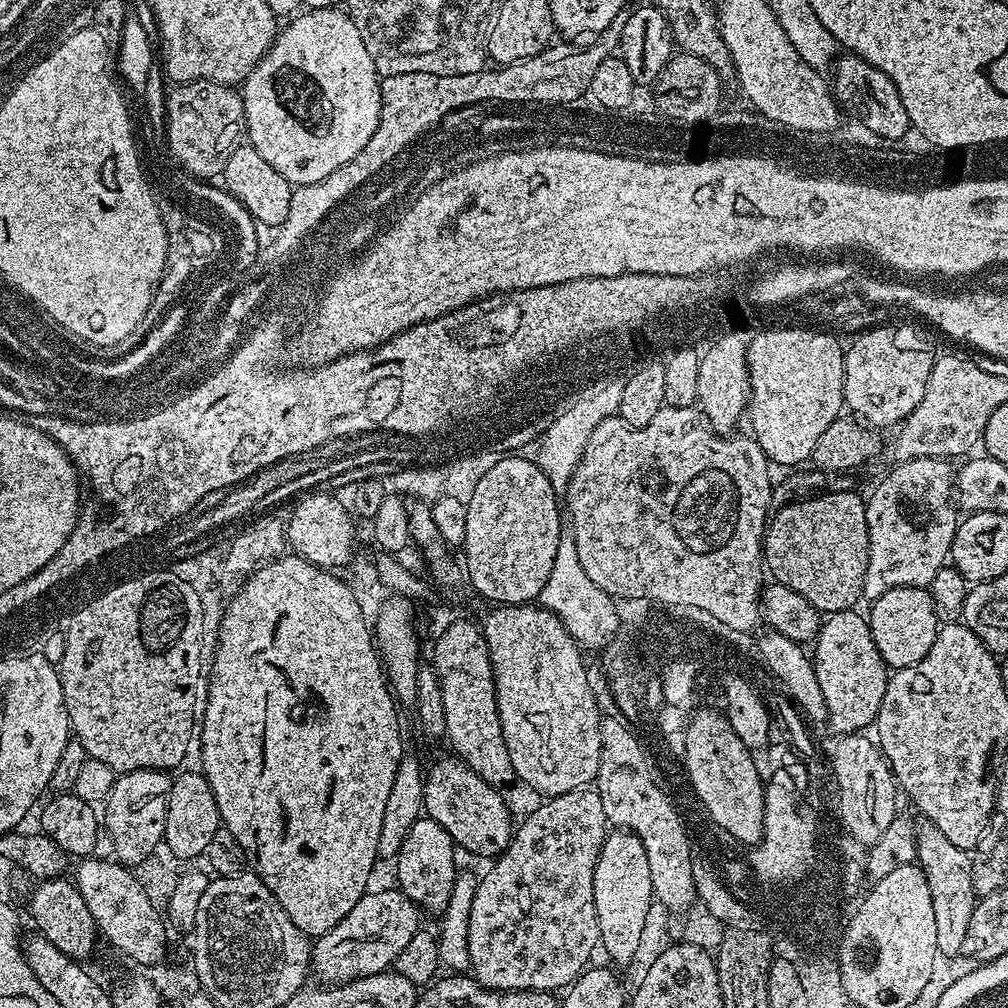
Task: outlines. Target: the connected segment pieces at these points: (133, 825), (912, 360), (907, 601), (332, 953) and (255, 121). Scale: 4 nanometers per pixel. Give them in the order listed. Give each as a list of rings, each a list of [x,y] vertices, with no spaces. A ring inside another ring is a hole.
[[[143,768],[142,771],[121,773],[117,777],[104,801],[102,824],[105,831],[110,832],[115,852],[113,855],[118,862],[134,868],[159,849],[164,839],[165,816],[171,788],[171,777],[159,769]]]
[[[888,324],[882,327],[872,326],[861,331],[861,336],[852,345],[847,345],[844,353],[844,403],[847,411],[876,430],[885,430],[891,424],[899,426],[912,415],[926,394],[934,359],[934,351],[928,345],[927,338],[915,332],[910,325]]]
[[[898,586],[894,590],[886,590],[886,594],[871,601],[870,607],[872,609],[866,612],[870,634],[874,638],[874,646],[878,646],[878,654],[882,654],[889,669],[914,666],[922,662],[926,654],[930,654],[930,646],[934,646],[938,631],[938,621],[934,614],[932,595],[927,588]]]
[[[399,887],[384,888],[381,892],[369,890],[362,898],[358,898],[358,903],[351,908],[350,914],[346,914],[346,918],[342,918],[342,922],[338,922],[334,930],[315,937],[311,945],[311,967],[315,974],[317,972],[324,979],[321,981],[336,984],[348,984],[358,978],[389,971],[402,954],[402,950],[410,946],[416,932],[421,931],[420,916],[422,917],[421,909],[417,908],[413,900],[406,898],[406,894],[400,891]]]
[[[339,7],[304,10],[285,24],[288,25],[285,28],[283,25],[277,31],[276,40],[268,48],[267,54],[252,67],[250,74],[244,79],[242,95],[244,97],[244,126],[247,143],[251,144],[254,150],[258,150],[258,154],[262,154],[262,158],[266,158],[266,162],[270,162],[270,166],[274,166],[274,170],[278,170],[278,174],[282,174],[282,178],[286,178],[295,186],[318,182],[322,178],[326,178],[326,174],[334,174],[334,170],[338,170],[338,166],[346,166],[346,162],[350,162],[350,158],[354,158],[354,154],[358,154],[358,150],[362,150],[362,146],[366,146],[366,142],[370,142],[374,130],[378,130],[381,77],[376,75],[374,62],[370,58],[370,53],[366,51],[366,42],[362,42],[362,34],[358,34],[358,26],[354,26],[352,17],[348,15],[347,11],[341,10]]]

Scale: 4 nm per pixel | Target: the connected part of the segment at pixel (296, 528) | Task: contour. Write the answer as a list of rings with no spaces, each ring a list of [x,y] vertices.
[[[312,490],[295,501],[296,509],[288,516],[288,543],[295,555],[309,560],[314,566],[340,570],[352,560],[352,543],[356,540],[356,524],[352,521],[349,505],[339,501],[331,491]]]

